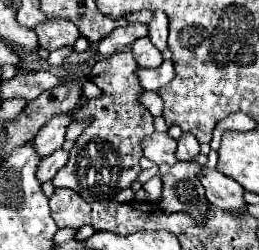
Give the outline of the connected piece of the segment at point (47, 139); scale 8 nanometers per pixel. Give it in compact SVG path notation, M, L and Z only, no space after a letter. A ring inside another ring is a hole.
M57 115L57 119L49 119L49 123L41 127L37 137L33 139L33 145L41 157L47 157L53 151L61 149L61 145L65 143L65 129L69 123L71 123L69 115Z

